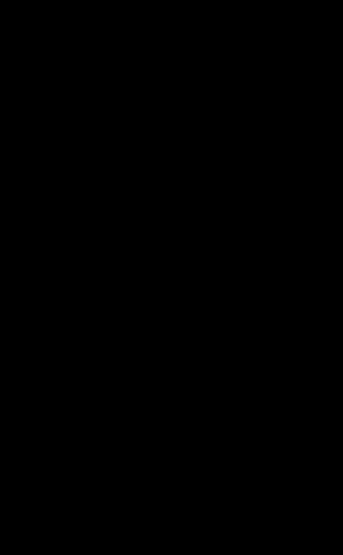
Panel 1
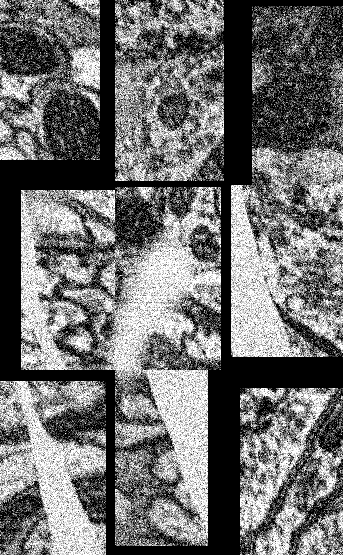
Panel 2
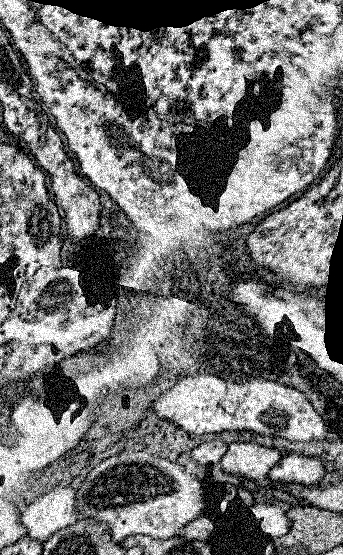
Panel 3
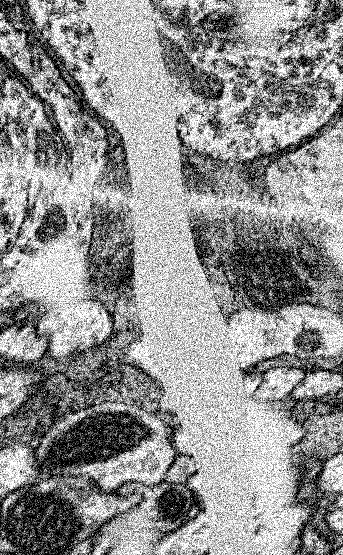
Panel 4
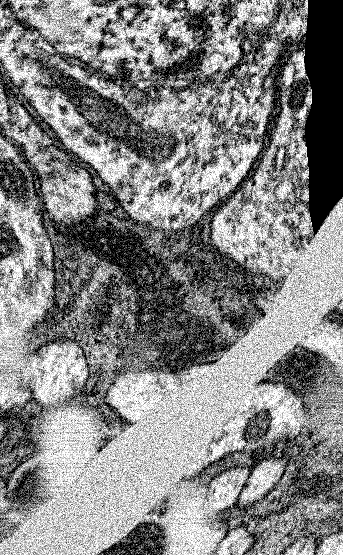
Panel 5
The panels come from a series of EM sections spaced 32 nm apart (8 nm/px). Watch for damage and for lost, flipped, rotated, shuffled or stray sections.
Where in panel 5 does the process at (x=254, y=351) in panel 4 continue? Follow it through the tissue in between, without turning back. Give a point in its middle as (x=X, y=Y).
(x=250, y=419)

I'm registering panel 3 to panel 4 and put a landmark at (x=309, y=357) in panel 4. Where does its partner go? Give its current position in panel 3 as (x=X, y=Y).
(x=281, y=439)

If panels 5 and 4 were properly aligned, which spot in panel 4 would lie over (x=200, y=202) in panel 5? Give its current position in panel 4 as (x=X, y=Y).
(x=251, y=146)

